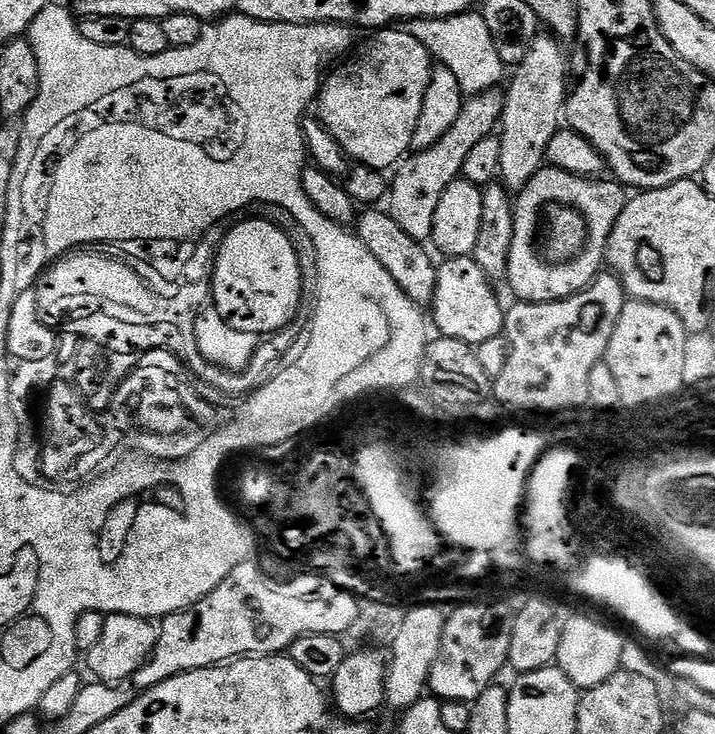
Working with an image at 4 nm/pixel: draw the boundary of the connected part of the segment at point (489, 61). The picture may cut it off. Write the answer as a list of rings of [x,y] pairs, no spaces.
[[[469,10],[446,18],[409,20],[406,30],[414,34],[414,38],[422,42],[422,46],[426,46],[436,64],[444,64],[446,70],[451,70],[458,77],[458,86],[462,86],[465,94],[491,92],[500,83],[505,83],[506,66],[502,58],[498,58],[494,38],[490,38],[490,30],[479,11]]]

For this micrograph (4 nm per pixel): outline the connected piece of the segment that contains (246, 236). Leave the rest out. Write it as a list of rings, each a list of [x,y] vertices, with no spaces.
[[[249,218],[244,221],[239,221],[234,224],[232,228],[229,229],[227,235],[225,235],[219,246],[217,247],[217,255],[216,255],[216,263],[214,265],[214,273],[212,276],[211,283],[211,299],[213,307],[216,307],[218,312],[220,312],[220,316],[224,318],[225,322],[234,330],[238,330],[238,332],[242,333],[250,333],[252,335],[256,335],[258,337],[265,336],[265,334],[276,334],[287,327],[289,324],[296,319],[299,315],[302,299],[303,299],[303,267],[302,260],[299,254],[299,251],[295,250],[291,240],[288,238],[289,233],[280,228],[280,226],[274,223],[271,220],[266,220],[263,218]]]

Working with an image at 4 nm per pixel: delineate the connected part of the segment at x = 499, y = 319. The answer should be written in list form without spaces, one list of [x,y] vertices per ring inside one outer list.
[[[450,256],[439,261],[436,268],[436,289],[434,298],[430,305],[432,316],[436,319],[436,332],[441,336],[458,338],[462,342],[470,345],[478,345],[487,342],[488,339],[501,335],[504,330],[505,305],[500,305],[500,300],[496,297],[493,281],[488,279],[486,274],[482,274],[482,266],[474,262],[471,256]]]

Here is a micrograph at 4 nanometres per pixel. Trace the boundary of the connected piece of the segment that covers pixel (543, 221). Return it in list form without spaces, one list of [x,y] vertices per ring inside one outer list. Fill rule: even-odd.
[[[545,166],[540,169],[538,174],[534,174],[534,178],[530,178],[530,182],[515,197],[514,200],[514,242],[510,242],[510,262],[508,263],[508,274],[506,284],[512,287],[512,292],[516,295],[515,299],[520,302],[530,304],[548,304],[551,300],[564,300],[567,296],[572,296],[575,292],[582,292],[597,276],[600,275],[606,264],[608,254],[608,239],[614,230],[614,222],[618,222],[618,218],[622,214],[626,203],[625,185],[617,182],[615,179],[607,178],[589,178],[587,176],[575,176],[561,168]]]

